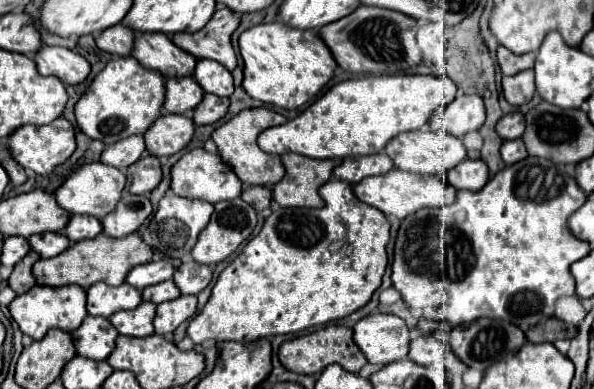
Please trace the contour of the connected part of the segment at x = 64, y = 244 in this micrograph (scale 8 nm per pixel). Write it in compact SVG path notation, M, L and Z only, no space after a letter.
M42 233L30 237L30 245L34 251L40 253L40 257L54 257L68 249L70 239L64 233Z

